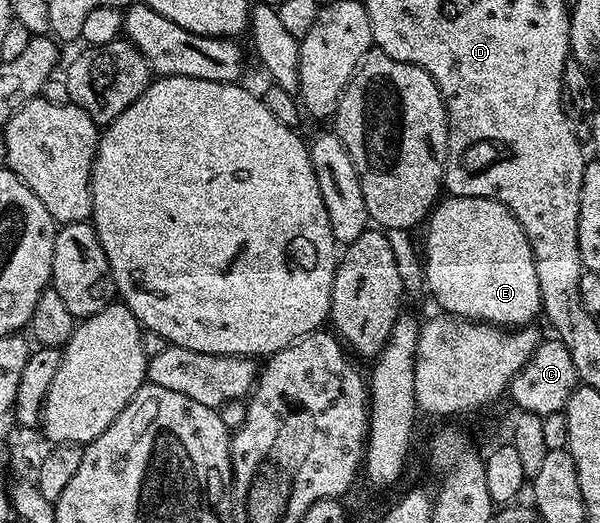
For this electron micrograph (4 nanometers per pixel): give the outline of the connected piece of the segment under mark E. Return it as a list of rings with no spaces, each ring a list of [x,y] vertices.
[[[453,195],[444,197],[437,202],[432,208],[427,220],[428,240],[425,241],[424,247],[422,243],[422,262],[424,265],[424,278],[426,280],[427,294],[432,294],[436,298],[436,303],[441,312],[460,316],[463,319],[471,319],[482,323],[499,325],[504,329],[521,328],[533,322],[535,315],[541,314],[540,290],[538,289],[538,273],[534,273],[534,257],[530,249],[530,241],[526,237],[526,233],[522,229],[522,225],[514,216],[506,210],[501,203],[493,199],[471,199],[470,197],[462,197],[461,195]]]

